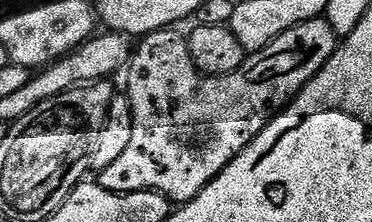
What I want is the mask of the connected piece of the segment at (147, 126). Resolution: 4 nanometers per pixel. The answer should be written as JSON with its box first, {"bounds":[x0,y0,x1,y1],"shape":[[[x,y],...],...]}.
{"bounds":[98,17,338,206],"shape":[[[315,17],[306,23],[298,23],[298,27],[290,27],[290,31],[286,31],[286,35],[278,35],[278,39],[274,39],[274,43],[270,43],[270,47],[266,47],[260,53],[251,54],[238,71],[234,71],[230,75],[222,75],[221,77],[210,77],[201,73],[196,68],[196,64],[192,62],[192,56],[188,50],[187,36],[183,32],[181,34],[176,32],[180,31],[172,27],[160,29],[156,33],[148,34],[147,37],[143,38],[135,46],[134,52],[126,66],[126,74],[128,73],[126,96],[130,99],[130,107],[134,115],[134,135],[130,138],[130,144],[127,145],[126,152],[117,161],[110,163],[110,167],[99,170],[98,184],[106,187],[106,191],[114,191],[115,193],[137,193],[138,191],[150,191],[153,189],[155,193],[166,195],[169,201],[175,203],[177,206],[181,206],[188,201],[194,200],[268,126],[270,120],[268,109],[279,111],[291,105],[298,94],[310,83],[310,79],[314,79],[314,75],[318,75],[318,71],[322,71],[325,63],[336,54],[338,38],[334,27],[330,27],[327,19],[324,17]]]}

